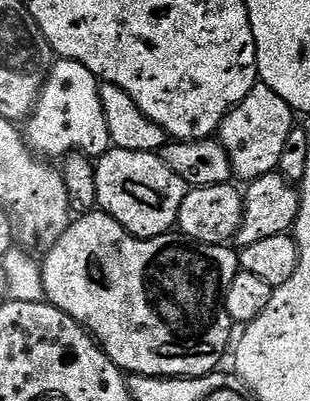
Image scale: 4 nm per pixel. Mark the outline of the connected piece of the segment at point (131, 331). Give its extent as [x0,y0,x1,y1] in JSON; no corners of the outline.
[41,209,240,378]

